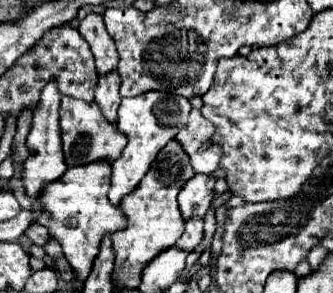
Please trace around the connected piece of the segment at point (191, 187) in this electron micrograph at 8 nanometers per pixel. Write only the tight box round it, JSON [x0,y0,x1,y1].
[177,174,215,222]

